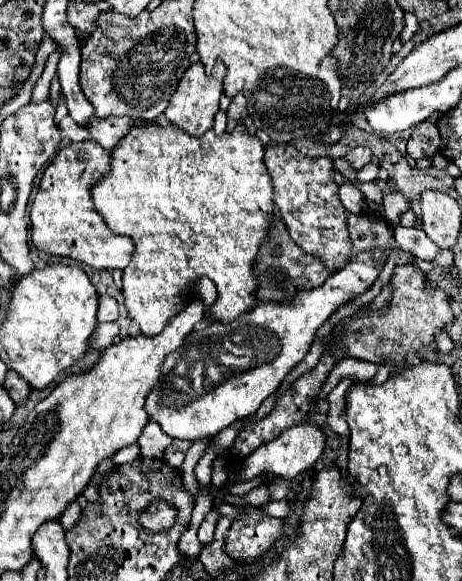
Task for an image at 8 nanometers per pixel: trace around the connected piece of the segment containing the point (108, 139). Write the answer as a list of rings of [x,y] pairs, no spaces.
[[[120,116],[120,118],[106,118],[106,120],[100,120],[96,118],[94,124],[90,124],[90,128],[86,128],[86,132],[90,134],[92,140],[96,140],[98,144],[102,144],[106,150],[114,150],[116,144],[134,128],[134,126],[146,126],[148,122],[144,120],[134,120],[134,118],[128,118],[128,116]]]

